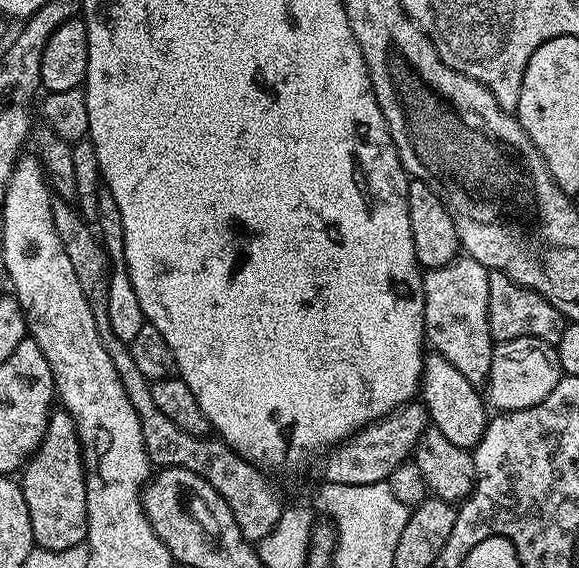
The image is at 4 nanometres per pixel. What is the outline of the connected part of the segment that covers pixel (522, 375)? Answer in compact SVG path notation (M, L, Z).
M516 337L512 341L494 344L490 377L484 384L484 395L489 406L498 407L494 409L502 413L528 409L544 401L544 397L556 389L563 374L555 344L536 337Z

